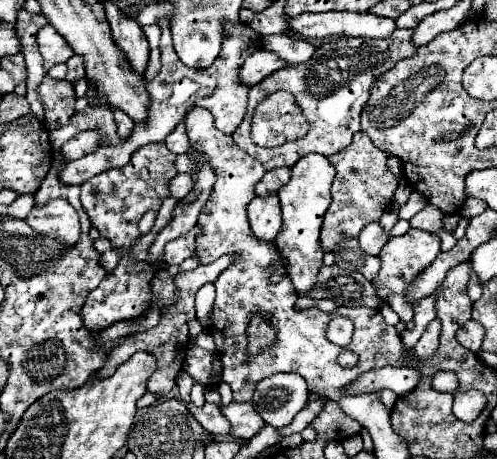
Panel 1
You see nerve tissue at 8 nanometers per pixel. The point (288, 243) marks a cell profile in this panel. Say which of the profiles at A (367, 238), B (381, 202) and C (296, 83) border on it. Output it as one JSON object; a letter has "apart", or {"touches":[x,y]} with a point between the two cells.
{"A":"apart","B":{"touches":[329,204]},"C":{"touches":[309,154]}}

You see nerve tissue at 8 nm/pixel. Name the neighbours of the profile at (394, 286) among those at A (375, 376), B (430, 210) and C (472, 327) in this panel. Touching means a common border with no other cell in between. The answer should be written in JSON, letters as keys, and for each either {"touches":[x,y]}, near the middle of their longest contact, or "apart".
{"A":"apart","B":{"touches":[422,229]},"C":"apart"}

